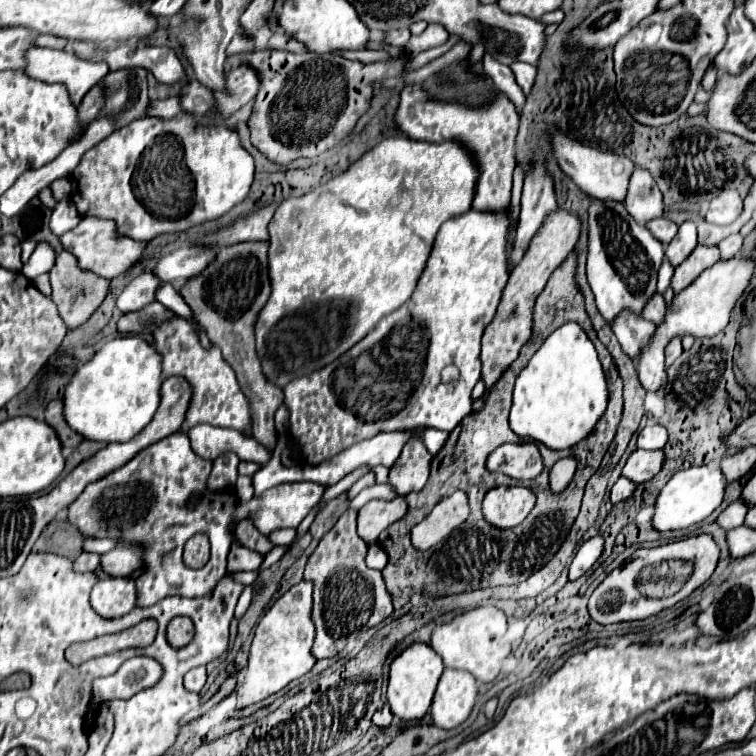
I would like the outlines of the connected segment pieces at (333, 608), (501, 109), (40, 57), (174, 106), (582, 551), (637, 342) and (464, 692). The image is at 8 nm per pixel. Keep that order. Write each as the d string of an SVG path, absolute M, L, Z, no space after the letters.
M346 509L308 557L304 579L314 583L312 623L316 627L316 637L312 655L316 659L338 655L352 633L376 627L394 611L384 577L380 571L366 565L366 553L368 545L356 533L356 511Z
M406 85L400 93L396 123L406 135L410 135L416 141L430 141L430 143L456 141L466 151L470 151L474 165L480 173L472 199L472 209L506 213L512 195L512 173L516 167L514 139L518 131L518 113L514 109L514 103L506 95L502 95L488 107L468 109L462 105L432 101L428 99L428 95L422 91L420 85Z
M32 45L24 53L24 73L46 83L64 83L70 89L70 97L80 101L88 89L108 75L108 65L102 61L84 61L74 57L72 51L58 51Z
M180 95L154 101L154 113L152 117L174 117L180 111Z
M600 535L584 541L580 545L574 561L570 563L570 579L582 577L598 561L598 557L602 555L602 549L604 549L604 539Z
M622 309L622 313L618 313L618 317L614 317L612 323L612 331L618 337L624 353L628 353L634 361L642 349L646 335L654 333L654 329L656 325L652 321L646 321L632 309Z
M444 669L430 705L434 725L452 729L468 719L478 695L476 679L468 671Z

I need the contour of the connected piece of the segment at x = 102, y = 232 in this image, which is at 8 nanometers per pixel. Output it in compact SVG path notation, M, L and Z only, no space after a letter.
M82 217L82 221L68 233L60 237L62 245L66 251L70 251L74 257L78 257L78 263L84 269L94 269L100 277L112 279L122 273L126 273L136 261L140 261L142 253L148 247L148 241L134 241L128 235L120 235L118 227L112 219L102 219L102 217Z

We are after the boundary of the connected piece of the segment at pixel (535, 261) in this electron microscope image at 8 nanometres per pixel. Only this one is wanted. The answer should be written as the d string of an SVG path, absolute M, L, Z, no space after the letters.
M558 209L554 215L548 217L544 227L538 231L538 235L532 241L530 251L524 255L524 259L516 265L516 269L510 273L510 279L502 291L502 301L498 305L496 317L486 327L482 335L482 379L486 383L486 389L494 385L494 381L502 375L502 369L510 365L518 353L520 347L528 341L530 329L532 329L532 307L536 297L542 293L546 281L554 273L554 269L570 255L580 235L580 223L574 213L562 213Z

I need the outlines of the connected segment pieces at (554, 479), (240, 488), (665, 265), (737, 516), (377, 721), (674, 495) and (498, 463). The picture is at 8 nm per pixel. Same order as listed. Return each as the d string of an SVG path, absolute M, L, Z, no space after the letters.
M574 457L560 459L550 471L550 491L552 493L562 493L570 485L570 481L574 477L574 471L576 471L576 459Z
M238 477L238 483L236 483L236 493L238 493L238 499L240 503L248 503L254 495L254 489L250 485L250 477Z
M662 261L662 265L660 265L660 269L658 269L658 291L660 293L664 293L666 289L668 289L668 285L670 285L670 277L672 277L672 267L670 267L670 261Z
M734 501L734 503L730 503L720 515L718 515L718 519L716 519L716 523L722 527L722 529L726 529L726 531L730 531L730 529L734 529L734 527L740 527L742 523L744 523L744 515L746 515L746 503L744 501Z
M384 705L382 709L378 709L376 713L374 713L374 717L372 717L372 723L374 725L378 725L378 727L388 727L390 725L390 721L392 721L392 711L390 711L390 707L388 705Z
M702 465L674 473L674 477L664 485L664 489L656 497L656 511L652 525L658 531L670 531L670 529L686 529L690 525L704 521L716 507L720 507L726 485L728 483L720 467Z
M504 443L488 457L488 469L530 481L542 473L544 464L536 443Z

